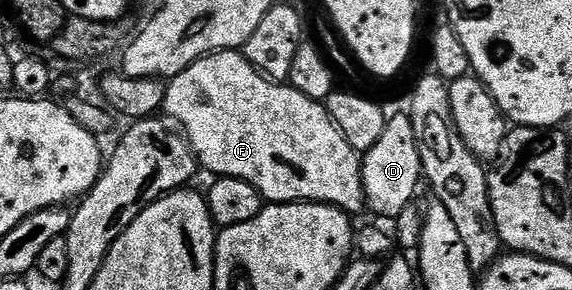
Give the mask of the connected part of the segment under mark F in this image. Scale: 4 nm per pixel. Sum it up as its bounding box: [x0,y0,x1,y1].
[163,50,365,216]

